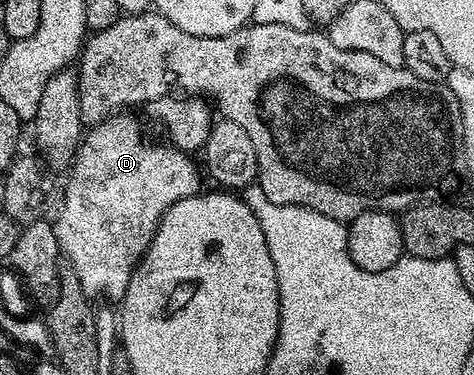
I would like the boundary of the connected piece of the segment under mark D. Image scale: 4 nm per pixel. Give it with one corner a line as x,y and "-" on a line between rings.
119,112
106,118
103,122
98,123
83,137
77,151
76,157
72,162
72,169
69,171
70,183
66,186
66,199
62,202
62,207
58,210
58,222
53,223
54,231
58,236
58,246
62,249
62,258
72,264
72,268
76,272
76,276
80,280
80,284
84,288
87,296
93,296
98,300
110,300
106,298
114,298
114,300
121,300
124,292
128,288
128,280
132,280
132,272
137,268
138,263
146,257
146,249
150,247
150,241
154,238
155,232
158,230
160,220
168,212
168,208
172,208
172,204
176,204
185,198
191,198
192,195
199,193
202,178
198,175
198,170
194,167
194,162
189,153
185,150
175,150
169,144
157,146
154,142
145,142
142,139
142,130
138,127
138,122
133,118
133,113

